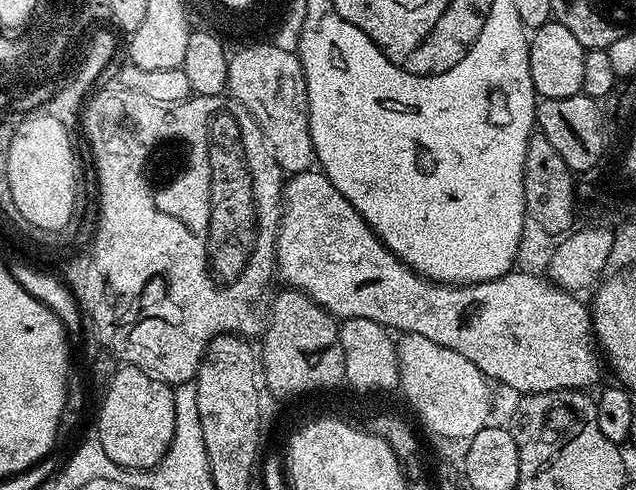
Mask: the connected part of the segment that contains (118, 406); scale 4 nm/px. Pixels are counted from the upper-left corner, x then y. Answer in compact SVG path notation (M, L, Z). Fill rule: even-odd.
M125 365L120 368L112 381L103 391L104 399L100 402L100 419L96 422L98 441L110 456L114 464L124 467L126 470L151 470L164 459L166 452L172 443L174 436L174 390L167 382L161 382L158 378L141 370L138 366Z

